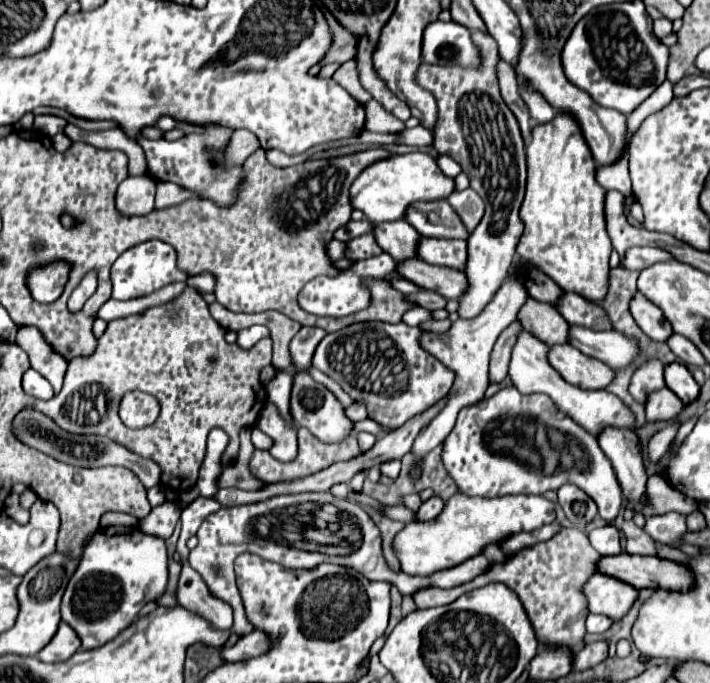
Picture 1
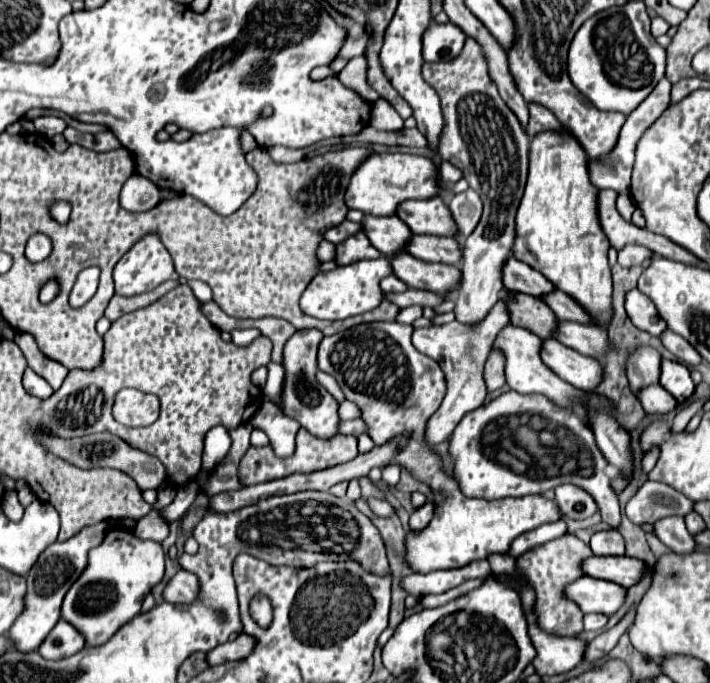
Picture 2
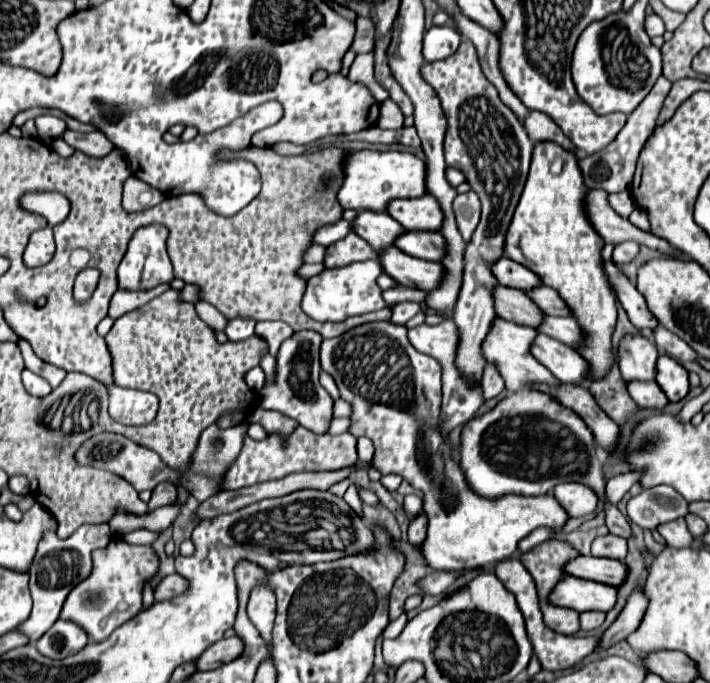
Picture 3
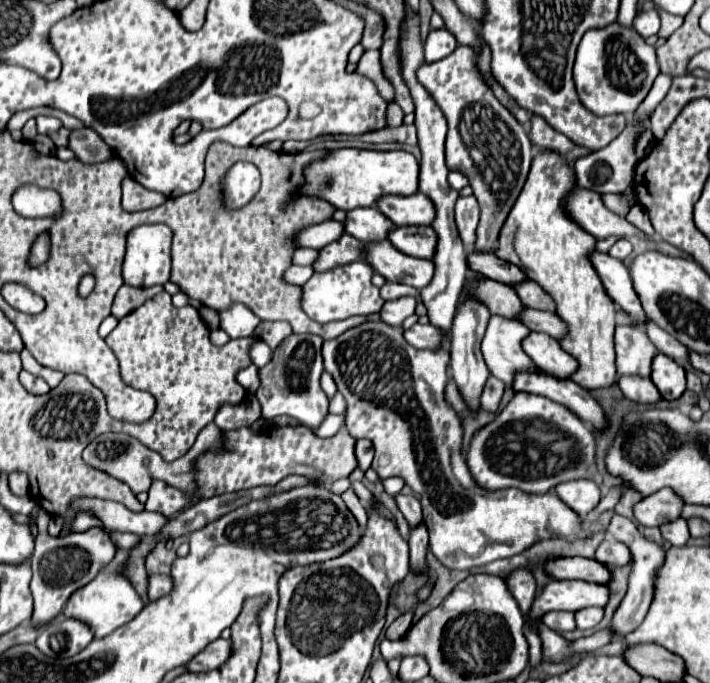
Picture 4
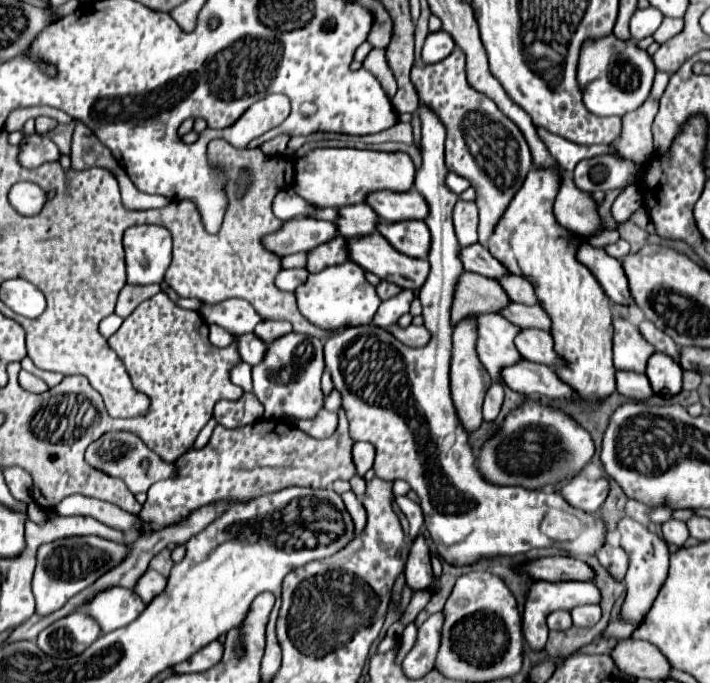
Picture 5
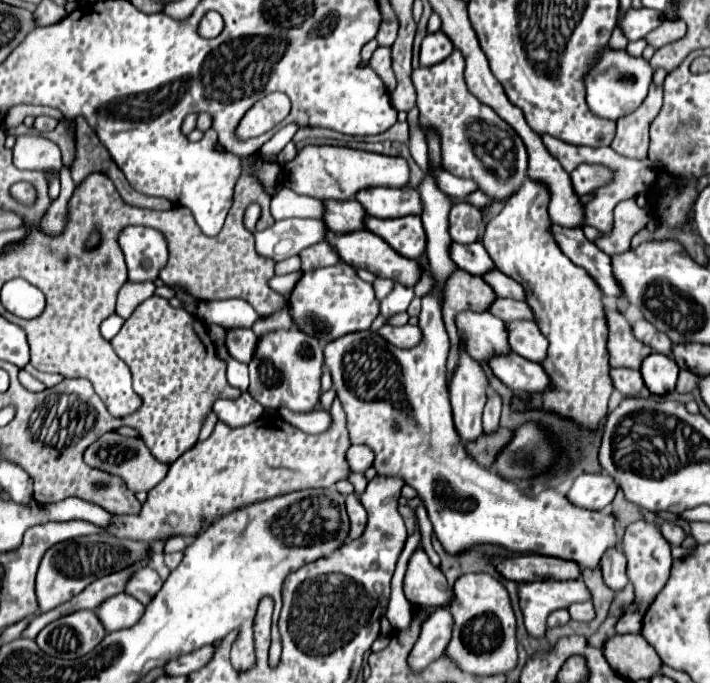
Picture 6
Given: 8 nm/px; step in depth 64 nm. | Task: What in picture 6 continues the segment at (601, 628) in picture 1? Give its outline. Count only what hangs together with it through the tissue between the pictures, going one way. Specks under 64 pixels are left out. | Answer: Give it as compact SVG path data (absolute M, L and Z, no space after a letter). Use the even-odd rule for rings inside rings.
M580 602L580 604L572 604L568 608L572 620L576 622L590 622L596 618L596 610L594 610L594 604L592 602Z

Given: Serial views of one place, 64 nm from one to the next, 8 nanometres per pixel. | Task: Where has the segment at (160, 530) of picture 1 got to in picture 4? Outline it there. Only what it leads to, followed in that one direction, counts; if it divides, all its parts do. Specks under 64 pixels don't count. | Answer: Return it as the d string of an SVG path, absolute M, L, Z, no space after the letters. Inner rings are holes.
M110 532L110 536L118 548L126 548L126 550L130 550L130 546L134 546L134 542L142 540L142 536L138 536L138 534L112 534Z

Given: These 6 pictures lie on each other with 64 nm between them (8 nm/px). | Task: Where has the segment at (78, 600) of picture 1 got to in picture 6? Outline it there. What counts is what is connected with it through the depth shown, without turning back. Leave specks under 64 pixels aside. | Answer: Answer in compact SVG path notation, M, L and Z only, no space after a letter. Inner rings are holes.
M126 592L108 598L108 602L102 602L102 606L98 606L96 610L96 616L104 624L106 632L134 626L142 618L142 614L144 606L136 598L130 598L130 594Z

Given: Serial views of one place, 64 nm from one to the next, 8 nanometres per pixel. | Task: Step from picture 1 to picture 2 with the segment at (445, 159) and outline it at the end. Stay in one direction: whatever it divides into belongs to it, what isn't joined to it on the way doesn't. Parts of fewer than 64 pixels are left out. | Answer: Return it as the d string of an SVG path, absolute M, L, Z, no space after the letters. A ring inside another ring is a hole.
M450 162L440 164L440 174L442 174L442 180L444 180L446 184L454 184L454 182L458 182L458 180L462 178L462 172L460 172L458 168L450 166Z

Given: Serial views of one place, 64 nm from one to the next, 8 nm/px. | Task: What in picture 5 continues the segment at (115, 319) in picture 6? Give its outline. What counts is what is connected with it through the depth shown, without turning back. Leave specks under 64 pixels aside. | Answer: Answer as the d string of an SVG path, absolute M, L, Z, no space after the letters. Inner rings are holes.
M110 314L108 318L104 318L104 320L100 322L100 334L102 334L104 338L108 338L108 336L112 336L112 334L120 328L120 324L122 324L122 318L116 316L116 314Z

